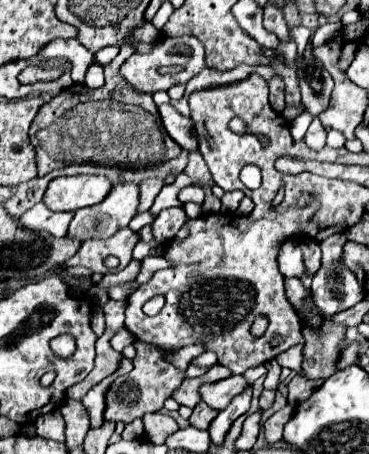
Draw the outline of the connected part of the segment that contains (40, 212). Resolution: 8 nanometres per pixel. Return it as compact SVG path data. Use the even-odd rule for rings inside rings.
M37 203L19 217L19 225L29 231L47 231L53 237L61 239L67 233L71 217L73 213L55 213L47 209L45 203Z

